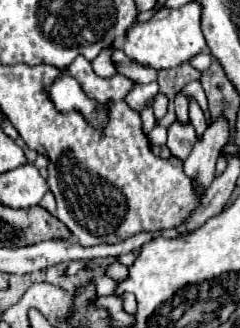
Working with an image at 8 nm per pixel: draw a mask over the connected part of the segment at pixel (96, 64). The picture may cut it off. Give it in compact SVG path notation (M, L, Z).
M105 48L105 50L91 62L95 74L101 76L101 78L109 78L109 76L117 74L117 70L113 70L113 62L109 62L109 50L111 50L111 48Z

